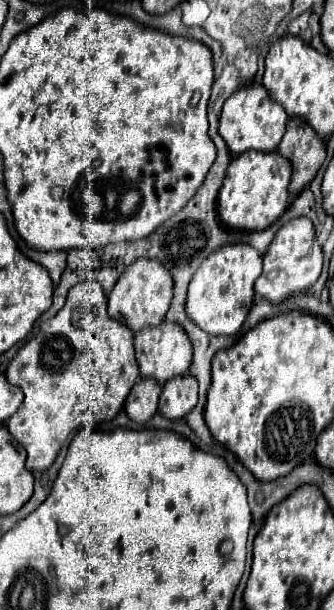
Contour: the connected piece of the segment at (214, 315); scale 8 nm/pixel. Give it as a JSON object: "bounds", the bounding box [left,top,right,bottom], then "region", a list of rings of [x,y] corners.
{"bounds":[186,244,262,336],"region":[[[230,244],[230,246],[218,248],[218,252],[212,252],[212,254],[204,260],[204,264],[200,264],[198,272],[194,274],[194,278],[192,278],[192,282],[190,282],[190,288],[188,288],[188,300],[186,300],[186,314],[188,314],[188,316],[190,316],[204,332],[210,332],[210,334],[214,334],[214,336],[230,336],[230,334],[236,334],[236,332],[240,330],[242,322],[246,320],[246,314],[248,314],[248,304],[246,304],[244,300],[250,300],[250,306],[252,306],[252,300],[254,300],[254,282],[256,282],[256,278],[260,276],[260,272],[262,272],[262,256],[260,256],[250,244]]]}

